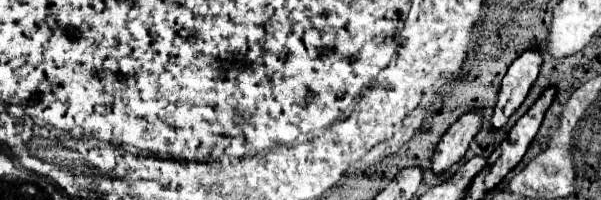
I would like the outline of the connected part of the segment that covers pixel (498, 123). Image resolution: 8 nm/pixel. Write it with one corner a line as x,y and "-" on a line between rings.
526,51
522,53
508,69
508,73
502,79
502,87
498,91
498,101
494,107
494,115
490,121
490,131
500,131
510,115
522,105
526,99
532,83
538,77
542,65
542,55
538,51

